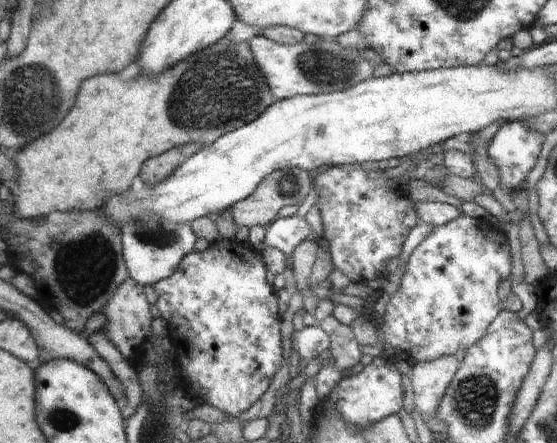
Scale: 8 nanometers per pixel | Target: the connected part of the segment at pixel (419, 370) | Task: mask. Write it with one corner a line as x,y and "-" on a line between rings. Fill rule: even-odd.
443,355
432,361
417,363
409,378
413,383
414,402
423,421
435,417
435,411
460,362
455,355

